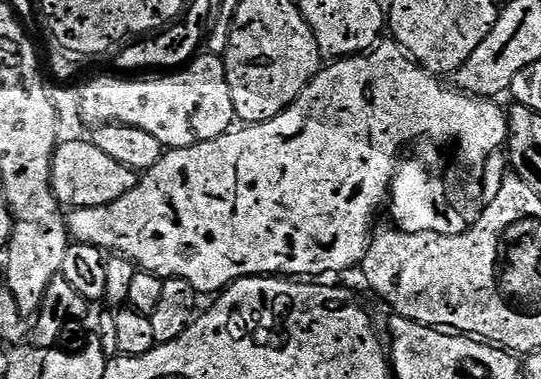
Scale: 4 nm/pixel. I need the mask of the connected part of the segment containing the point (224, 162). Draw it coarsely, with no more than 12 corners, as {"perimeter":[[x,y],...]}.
{"perimeter":[[382,40],[162,153],[74,243],[216,295],[321,276],[319,158],[433,98]]}

